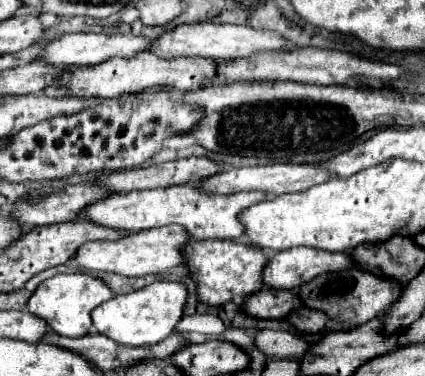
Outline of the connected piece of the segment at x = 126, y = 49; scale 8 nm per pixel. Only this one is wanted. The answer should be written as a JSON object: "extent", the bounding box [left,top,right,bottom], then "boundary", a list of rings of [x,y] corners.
{"extent":[40,33,152,65],"boundary":[[[68,33],[60,39],[52,39],[40,57],[52,65],[98,65],[100,61],[108,61],[116,55],[134,57],[140,51],[148,51],[150,43],[152,41],[148,37],[136,37],[130,33]]]}

